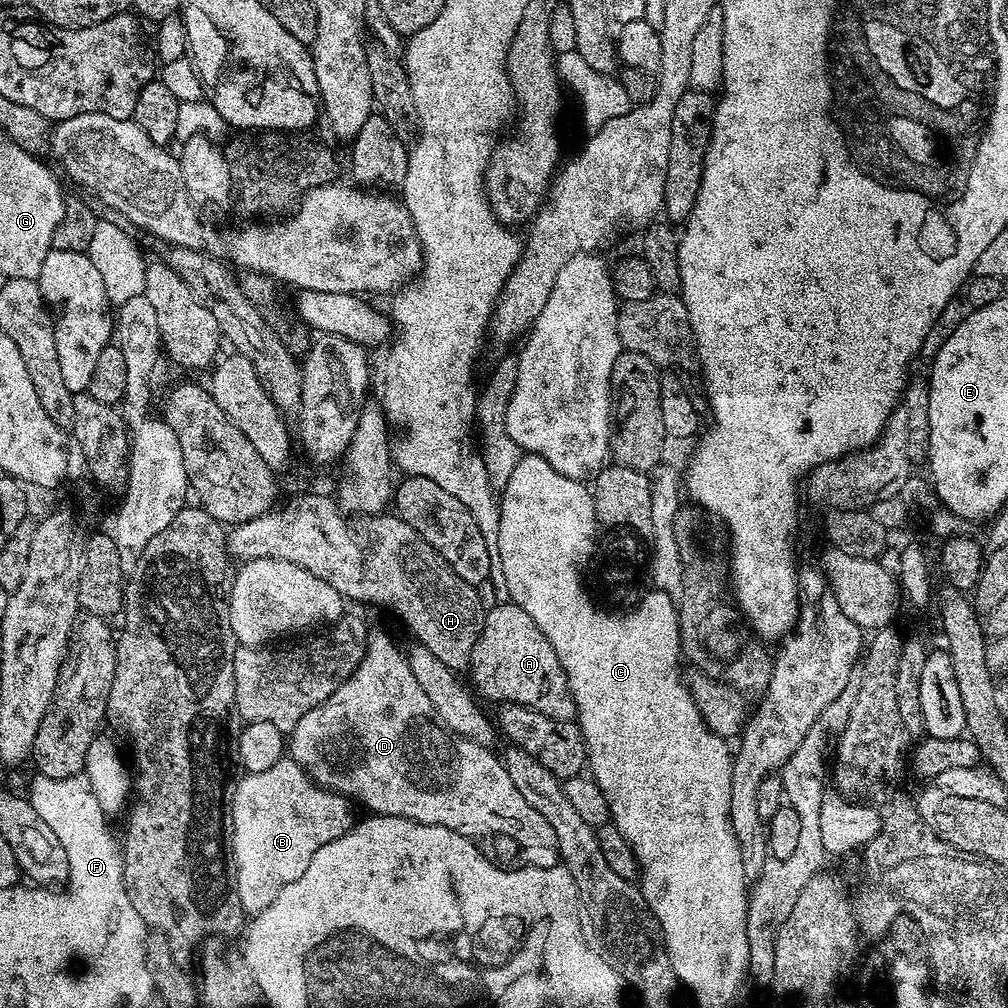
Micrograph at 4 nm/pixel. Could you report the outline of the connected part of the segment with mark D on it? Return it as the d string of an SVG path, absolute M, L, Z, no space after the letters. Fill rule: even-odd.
M372 634L369 635L368 649L358 666L358 670L354 670L354 674L350 679L342 682L338 686L338 690L334 690L334 694L330 694L330 698L326 698L326 702L314 706L314 710L302 714L298 726L294 726L287 737L286 748L290 753L291 759L304 767L304 771L312 777L314 783L319 784L322 788L328 788L332 792L337 792L339 796L347 796L349 800L355 802L359 807L361 804L362 807L369 808L367 810L369 813L378 816L401 816L419 824L441 824L447 828L457 830L485 828L488 832L497 832L500 836L509 836L514 843L521 844L524 848L555 849L556 835L554 834L554 826L550 826L550 822L546 822L546 818L542 818L542 814L538 814L538 810L534 810L534 806L530 806L530 802L526 802L526 798L522 798L522 793L515 788L510 774L506 774L506 766L503 759L497 753L495 756L491 747L474 742L465 736L458 736L454 732L449 732L436 719L435 715L436 711L430 702L430 698L426 698L426 690L422 690L422 686L418 686L418 678L414 678L414 670L410 670L410 662L407 655L403 651L399 652L396 649L396 644L390 637Z

